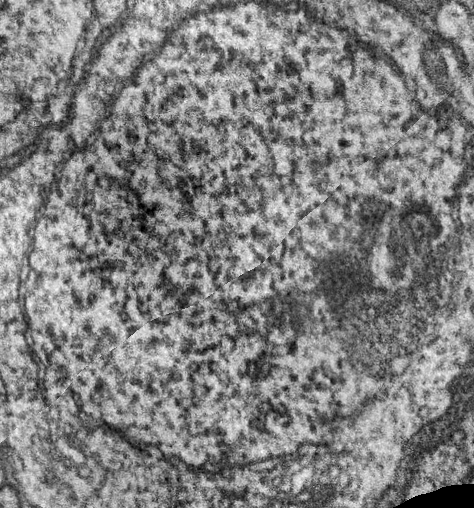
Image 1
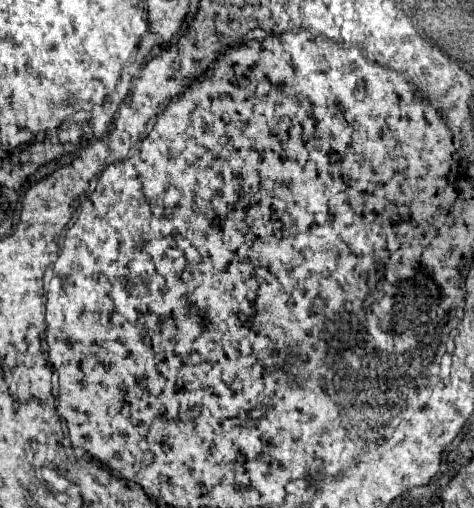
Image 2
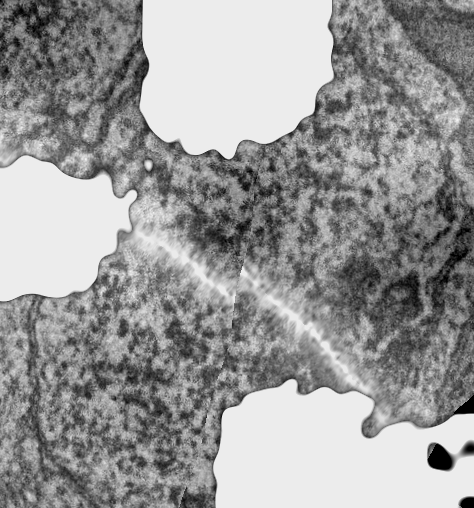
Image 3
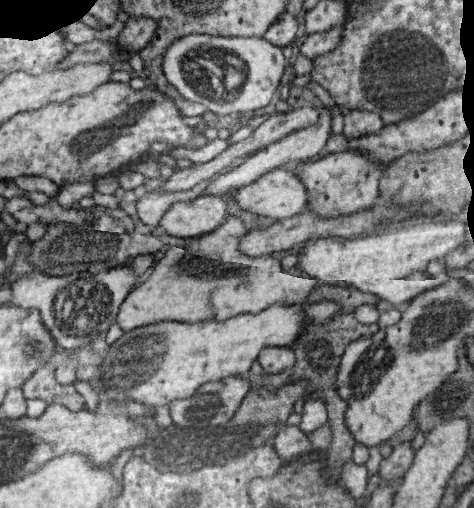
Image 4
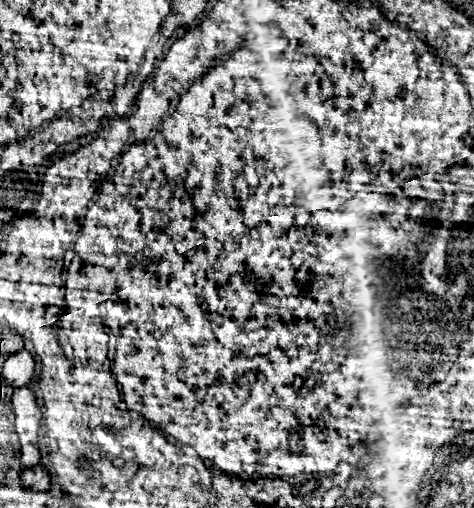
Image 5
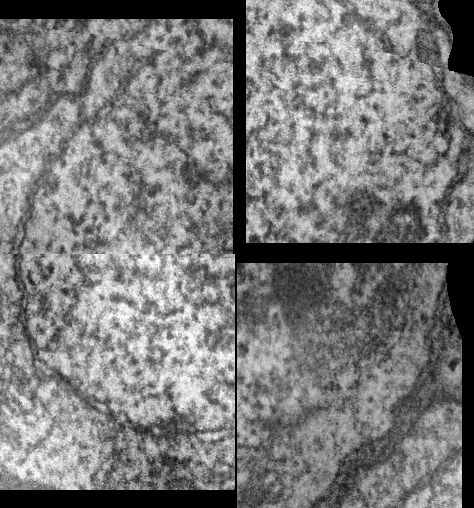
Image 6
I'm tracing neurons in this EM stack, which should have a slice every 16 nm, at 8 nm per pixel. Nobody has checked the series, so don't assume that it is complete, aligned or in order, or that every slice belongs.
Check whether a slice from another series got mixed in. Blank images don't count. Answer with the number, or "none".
4

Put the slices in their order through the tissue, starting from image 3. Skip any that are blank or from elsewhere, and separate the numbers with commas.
3, 6, 1, 5, 2

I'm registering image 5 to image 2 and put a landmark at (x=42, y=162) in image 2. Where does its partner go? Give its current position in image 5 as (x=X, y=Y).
(x=64, y=141)

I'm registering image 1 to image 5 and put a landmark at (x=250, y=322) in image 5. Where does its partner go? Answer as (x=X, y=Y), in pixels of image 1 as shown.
(x=197, y=316)

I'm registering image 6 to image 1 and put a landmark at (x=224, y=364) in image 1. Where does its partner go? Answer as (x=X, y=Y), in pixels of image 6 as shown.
(x=183, y=330)

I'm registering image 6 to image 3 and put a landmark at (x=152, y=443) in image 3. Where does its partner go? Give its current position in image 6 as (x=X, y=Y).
(x=143, y=340)

